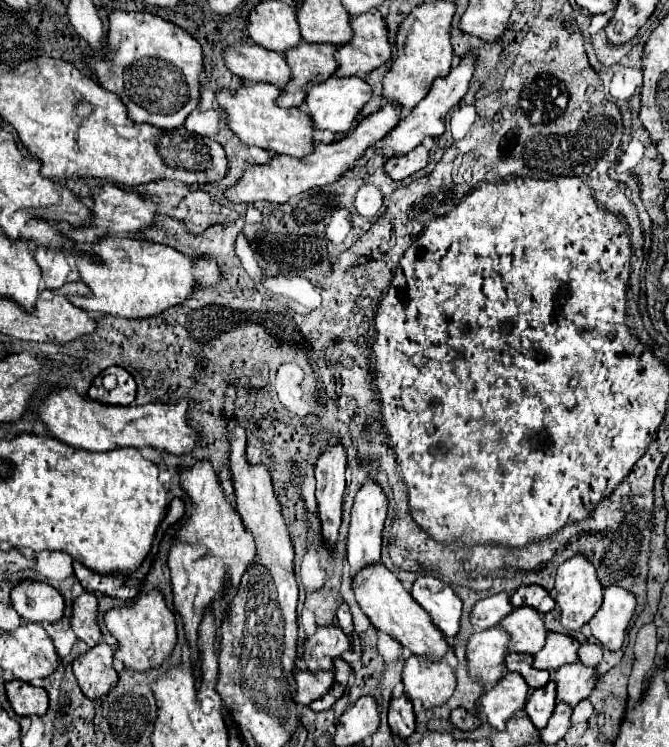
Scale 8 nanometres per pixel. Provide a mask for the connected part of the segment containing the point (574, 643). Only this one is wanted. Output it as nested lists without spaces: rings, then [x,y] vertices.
[[[548,633],[546,645],[542,647],[542,651],[538,651],[534,655],[534,667],[546,669],[546,671],[556,671],[562,665],[576,663],[578,649],[580,649],[580,641],[576,637],[562,635],[562,633]]]

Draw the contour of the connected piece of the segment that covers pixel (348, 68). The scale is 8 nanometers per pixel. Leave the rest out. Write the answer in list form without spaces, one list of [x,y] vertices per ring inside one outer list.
[[[380,11],[352,17],[352,29],[352,41],[338,47],[336,51],[336,75],[360,77],[360,73],[370,73],[390,61],[392,45],[388,41],[388,27]]]

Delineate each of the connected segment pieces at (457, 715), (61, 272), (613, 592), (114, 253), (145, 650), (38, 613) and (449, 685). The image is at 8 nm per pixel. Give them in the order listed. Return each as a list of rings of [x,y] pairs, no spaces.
[[[458,707],[458,709],[454,709],[454,711],[452,711],[450,721],[452,721],[458,729],[462,729],[462,731],[472,731],[472,729],[478,729],[478,725],[482,723],[482,721],[480,721],[474,713],[470,713],[470,711],[462,709],[462,707]]]
[[[36,247],[34,259],[42,269],[42,285],[46,289],[54,291],[54,289],[60,289],[66,283],[66,277],[70,273],[70,265],[68,265],[64,253]]]
[[[618,585],[604,589],[604,603],[590,619],[592,635],[610,651],[618,651],[626,639],[626,629],[634,617],[634,593]]]
[[[110,235],[92,245],[90,253],[98,255],[102,263],[94,263],[88,257],[76,257],[76,265],[80,279],[92,289],[94,297],[74,297],[74,303],[86,311],[102,311],[124,319],[156,317],[162,311],[186,301],[198,285],[214,287],[224,281],[220,265],[214,257],[190,259],[174,247],[152,241]]]
[[[150,591],[148,595],[142,595],[132,607],[120,607],[108,611],[104,623],[120,645],[114,657],[134,671],[150,671],[160,667],[170,657],[178,641],[174,613],[166,607],[158,591]]]
[[[22,581],[12,591],[12,607],[30,623],[58,623],[64,617],[64,599],[48,583]]]
[[[412,655],[402,671],[404,693],[414,701],[422,701],[426,709],[442,707],[456,689],[456,675],[446,661],[430,661]]]

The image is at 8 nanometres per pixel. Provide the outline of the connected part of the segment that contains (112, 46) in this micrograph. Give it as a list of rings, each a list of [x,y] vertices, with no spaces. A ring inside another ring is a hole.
[[[114,11],[110,15],[106,55],[88,59],[88,63],[100,85],[122,97],[136,123],[176,129],[198,105],[200,73],[204,71],[202,47],[182,27],[156,15]]]

